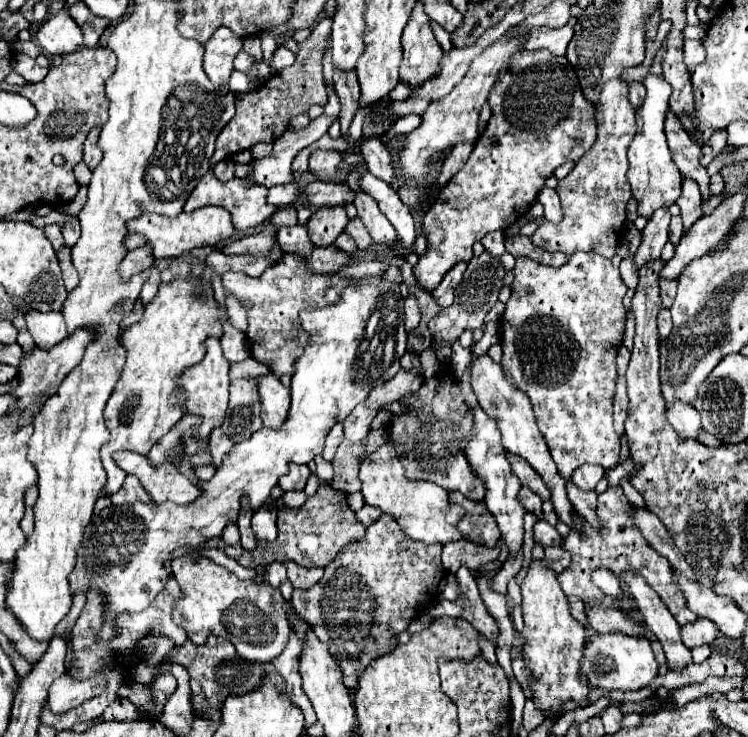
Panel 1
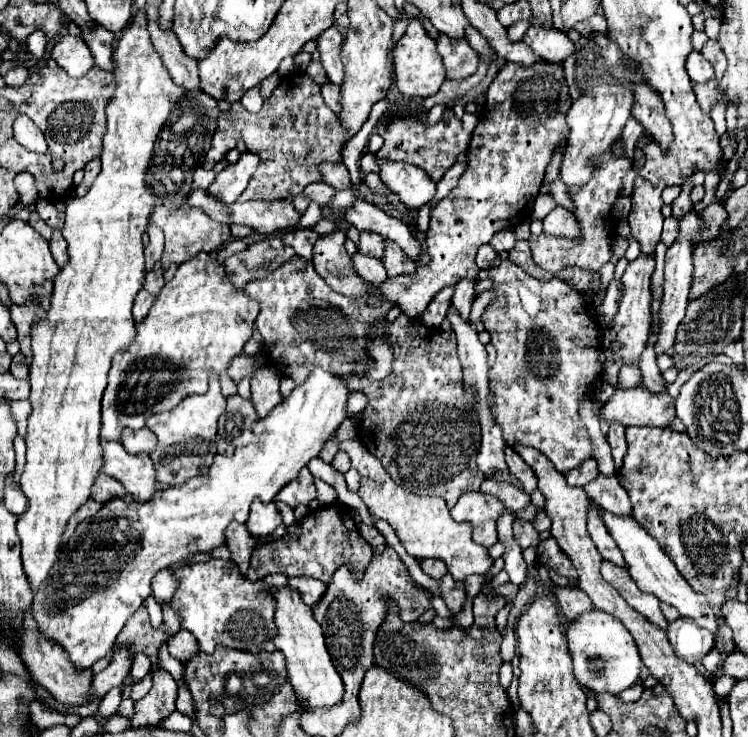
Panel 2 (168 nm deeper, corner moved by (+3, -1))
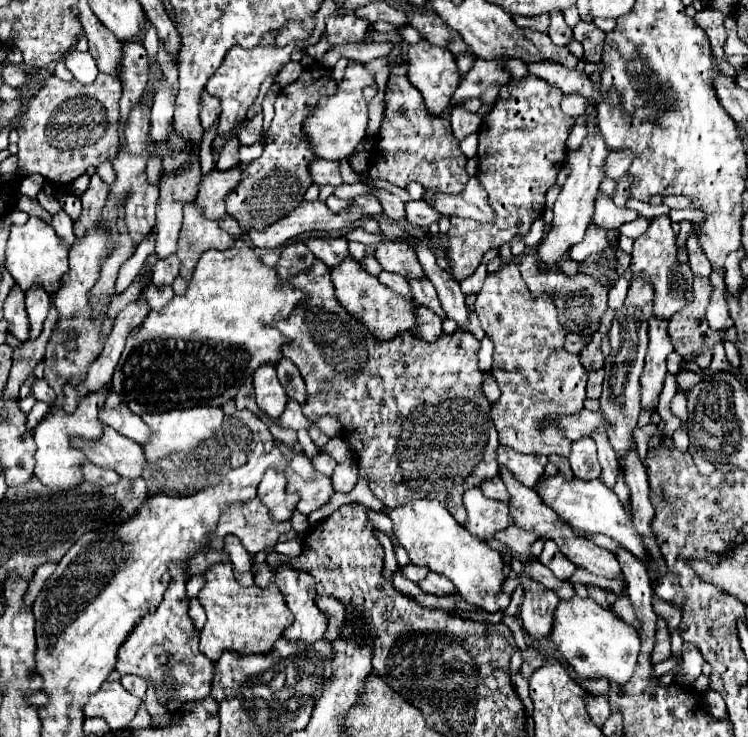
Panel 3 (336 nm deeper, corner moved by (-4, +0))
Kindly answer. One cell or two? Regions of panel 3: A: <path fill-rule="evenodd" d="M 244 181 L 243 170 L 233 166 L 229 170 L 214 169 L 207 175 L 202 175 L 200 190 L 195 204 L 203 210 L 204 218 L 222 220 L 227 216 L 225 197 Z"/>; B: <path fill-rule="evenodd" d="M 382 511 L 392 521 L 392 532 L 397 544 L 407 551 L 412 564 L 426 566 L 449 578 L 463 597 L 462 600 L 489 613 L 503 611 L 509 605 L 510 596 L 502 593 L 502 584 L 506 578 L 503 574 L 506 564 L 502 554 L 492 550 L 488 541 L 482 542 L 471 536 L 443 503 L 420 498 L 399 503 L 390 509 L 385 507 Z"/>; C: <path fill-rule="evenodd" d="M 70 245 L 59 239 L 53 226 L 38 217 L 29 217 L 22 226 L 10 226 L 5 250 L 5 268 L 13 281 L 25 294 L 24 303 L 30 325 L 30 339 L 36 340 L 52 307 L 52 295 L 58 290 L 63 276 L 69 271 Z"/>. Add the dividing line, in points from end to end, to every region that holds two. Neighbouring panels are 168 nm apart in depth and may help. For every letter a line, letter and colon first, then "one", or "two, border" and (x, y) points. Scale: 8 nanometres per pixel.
A: one
B: one
C: two, border (24, 293), (32, 285), (39, 285), (50, 296)

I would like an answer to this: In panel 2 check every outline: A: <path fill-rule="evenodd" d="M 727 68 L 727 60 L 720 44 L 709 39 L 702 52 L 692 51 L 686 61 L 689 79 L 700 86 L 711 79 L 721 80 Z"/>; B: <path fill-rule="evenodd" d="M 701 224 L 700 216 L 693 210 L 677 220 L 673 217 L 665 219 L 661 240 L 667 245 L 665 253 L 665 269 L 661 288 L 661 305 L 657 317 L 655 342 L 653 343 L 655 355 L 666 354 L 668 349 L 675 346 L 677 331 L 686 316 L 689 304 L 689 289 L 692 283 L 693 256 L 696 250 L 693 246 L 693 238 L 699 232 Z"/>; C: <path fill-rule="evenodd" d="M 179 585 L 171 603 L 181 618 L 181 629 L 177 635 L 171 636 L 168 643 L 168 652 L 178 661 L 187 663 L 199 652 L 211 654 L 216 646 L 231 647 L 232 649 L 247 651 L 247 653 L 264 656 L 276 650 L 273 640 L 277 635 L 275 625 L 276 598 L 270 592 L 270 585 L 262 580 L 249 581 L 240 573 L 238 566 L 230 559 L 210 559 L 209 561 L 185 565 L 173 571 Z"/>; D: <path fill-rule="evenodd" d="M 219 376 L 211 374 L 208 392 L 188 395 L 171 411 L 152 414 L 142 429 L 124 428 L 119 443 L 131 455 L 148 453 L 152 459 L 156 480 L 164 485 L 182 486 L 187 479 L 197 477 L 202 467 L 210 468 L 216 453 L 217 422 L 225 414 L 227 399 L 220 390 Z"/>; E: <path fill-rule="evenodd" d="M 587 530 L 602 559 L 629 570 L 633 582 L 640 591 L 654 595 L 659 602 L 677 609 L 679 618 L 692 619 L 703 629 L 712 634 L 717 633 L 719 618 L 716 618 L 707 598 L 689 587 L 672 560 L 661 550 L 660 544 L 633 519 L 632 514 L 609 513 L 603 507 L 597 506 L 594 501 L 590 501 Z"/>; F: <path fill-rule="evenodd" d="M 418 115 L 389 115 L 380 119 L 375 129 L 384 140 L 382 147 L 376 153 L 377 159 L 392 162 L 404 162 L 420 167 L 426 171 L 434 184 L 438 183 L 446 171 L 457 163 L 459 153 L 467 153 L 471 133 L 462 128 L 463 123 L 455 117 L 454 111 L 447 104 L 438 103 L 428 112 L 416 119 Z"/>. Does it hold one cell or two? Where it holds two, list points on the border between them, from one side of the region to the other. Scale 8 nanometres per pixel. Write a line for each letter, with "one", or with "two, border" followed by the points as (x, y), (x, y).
A: two, border (701, 52), (711, 64), (715, 77)
B: two, border (679, 220), (677, 238), (667, 247)
C: two, border (181, 628), (186, 628), (193, 635), (199, 651)
D: two, border (146, 426), (156, 437), (155, 446), (149, 454)
E: two, border (595, 504), (596, 513), (602, 520), (607, 533), (617, 544), (628, 569)
F: two, border (447, 108), (434, 124), (428, 124), (424, 117)

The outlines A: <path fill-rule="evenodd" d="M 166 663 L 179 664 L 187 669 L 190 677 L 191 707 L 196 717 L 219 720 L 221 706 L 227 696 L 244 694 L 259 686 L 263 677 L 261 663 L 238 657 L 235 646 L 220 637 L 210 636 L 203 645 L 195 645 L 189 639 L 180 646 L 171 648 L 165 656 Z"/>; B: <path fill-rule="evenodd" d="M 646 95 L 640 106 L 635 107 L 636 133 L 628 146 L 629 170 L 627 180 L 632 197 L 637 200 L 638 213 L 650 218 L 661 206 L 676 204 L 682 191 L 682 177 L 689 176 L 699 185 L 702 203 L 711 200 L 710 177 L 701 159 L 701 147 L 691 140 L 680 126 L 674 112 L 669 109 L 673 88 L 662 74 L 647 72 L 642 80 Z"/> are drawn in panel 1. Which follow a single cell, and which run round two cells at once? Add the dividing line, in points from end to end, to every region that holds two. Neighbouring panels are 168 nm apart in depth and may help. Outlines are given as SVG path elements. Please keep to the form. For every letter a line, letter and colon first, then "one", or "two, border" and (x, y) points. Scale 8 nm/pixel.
A: one
B: two, border (670, 111), (665, 117), (663, 129), (674, 165), (683, 175)

